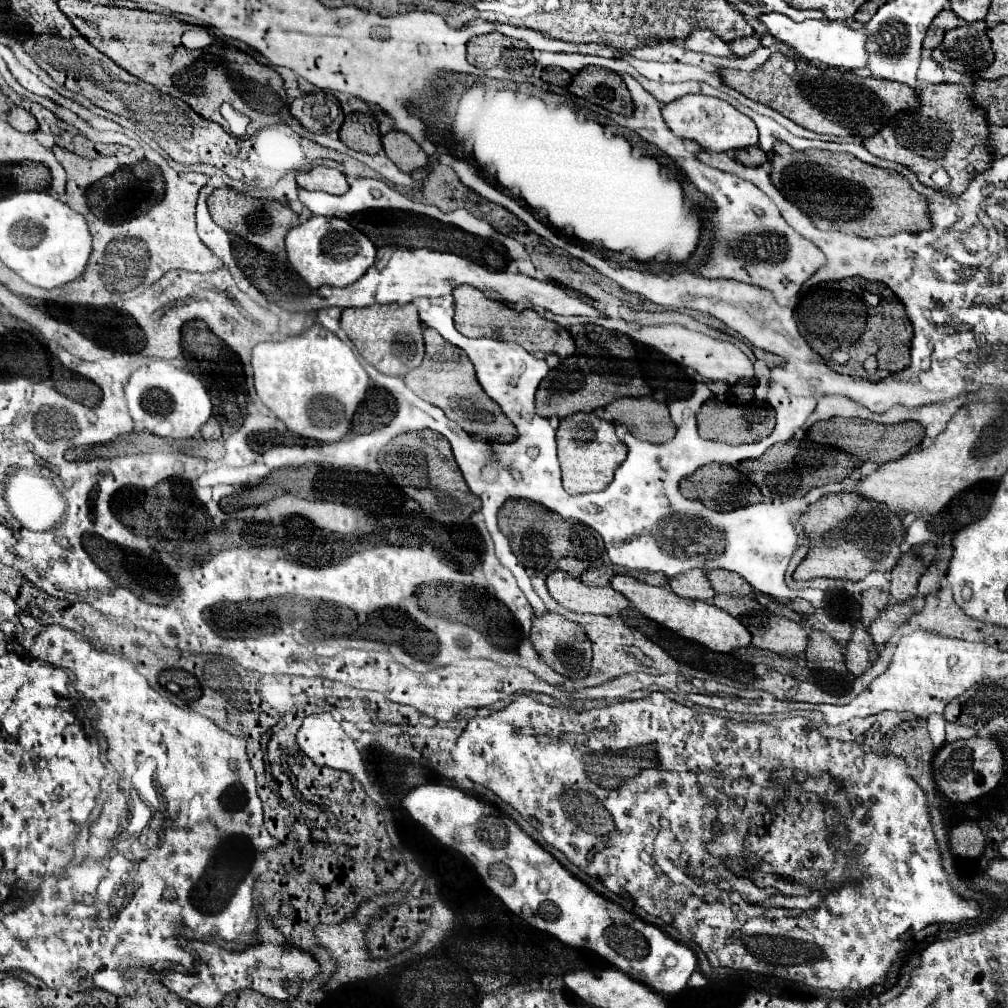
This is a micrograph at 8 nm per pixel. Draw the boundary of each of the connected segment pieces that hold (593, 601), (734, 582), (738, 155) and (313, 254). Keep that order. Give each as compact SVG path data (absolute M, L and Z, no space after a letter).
M555 570L547 576L547 590L567 610L585 614L611 616L629 606L629 600L611 586L585 586L581 580L569 576L563 570Z
M709 570L707 578L713 586L715 592L727 592L727 594L737 594L737 596L753 596L751 584L743 578L739 578L739 574L735 572L727 572L727 570Z
M749 146L749 148L743 148L743 150L737 150L735 152L735 160L739 160L741 164L745 166L761 166L765 164L769 158L763 150L759 150L759 146Z
M311 216L307 222L291 228L285 238L285 248L289 264L311 288L353 284L375 262L373 242L343 218L333 216Z

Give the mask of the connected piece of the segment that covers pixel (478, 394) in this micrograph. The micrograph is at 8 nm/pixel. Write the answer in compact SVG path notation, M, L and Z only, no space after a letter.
M425 328L423 338L425 338L425 358L419 368L411 370L405 376L405 384L427 402L439 406L449 420L457 422L471 436L477 436L481 440L497 440L505 444L513 442L517 438L513 422L505 418L499 404L491 400L479 386L475 378L475 368L471 366L467 354L463 354L463 350L443 340L443 336L437 330Z

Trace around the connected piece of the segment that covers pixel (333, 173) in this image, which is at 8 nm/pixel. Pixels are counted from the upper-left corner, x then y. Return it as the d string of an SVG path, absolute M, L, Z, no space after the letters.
M315 166L309 172L297 174L297 184L303 190L321 190L335 196L345 194L349 190L347 178L339 170L325 168L325 166Z

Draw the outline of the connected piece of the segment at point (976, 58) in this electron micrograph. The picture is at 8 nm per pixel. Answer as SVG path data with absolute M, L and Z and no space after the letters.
M969 22L965 26L949 30L931 56L943 68L951 68L969 78L975 78L981 70L987 70L993 62L987 24Z

